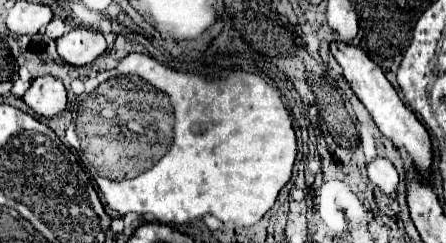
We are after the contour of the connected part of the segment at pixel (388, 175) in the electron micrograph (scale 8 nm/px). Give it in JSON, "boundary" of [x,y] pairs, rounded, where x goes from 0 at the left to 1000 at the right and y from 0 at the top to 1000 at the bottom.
{"boundary":[[[839,646],[839,663],[825,679],[825,728],[830,728],[830,753],[852,770],[861,802],[870,811],[888,802],[897,737],[892,737],[892,704],[874,663],[857,646]]]}

